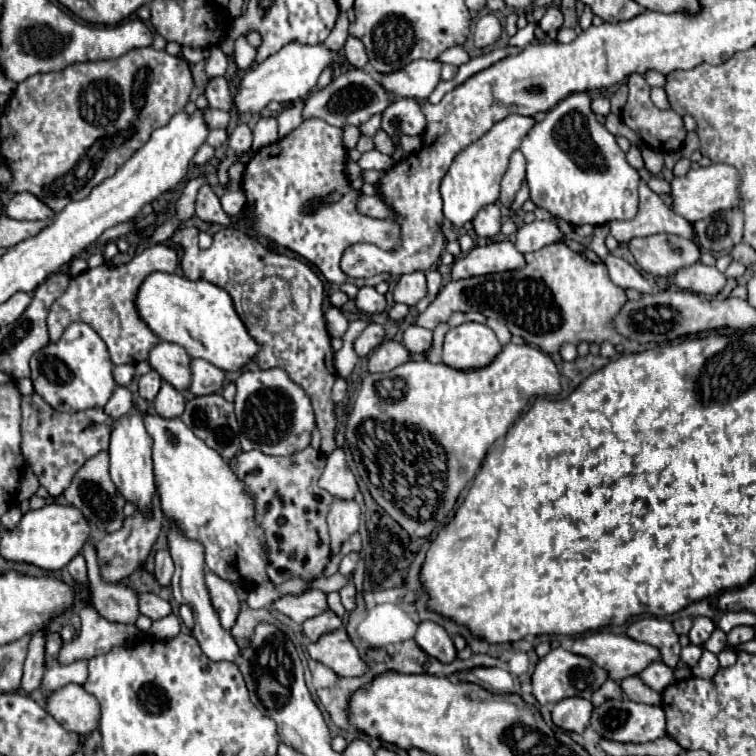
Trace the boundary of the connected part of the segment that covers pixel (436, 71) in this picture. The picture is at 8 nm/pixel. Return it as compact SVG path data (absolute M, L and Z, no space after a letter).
M418 59L402 67L402 71L392 71L390 75L380 75L378 83L390 91L394 97L428 99L440 81L440 63Z

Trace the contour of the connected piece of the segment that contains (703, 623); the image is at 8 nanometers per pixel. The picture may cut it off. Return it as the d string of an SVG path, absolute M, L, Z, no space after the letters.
M696 617L694 619L694 625L692 625L692 629L690 629L690 633L688 633L688 637L690 637L690 641L694 643L694 645L704 645L706 641L708 641L708 637L712 635L712 631L714 631L716 627L714 627L714 623L712 623L712 619L710 617Z

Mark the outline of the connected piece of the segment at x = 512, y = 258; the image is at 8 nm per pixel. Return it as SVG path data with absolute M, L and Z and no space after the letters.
M510 241L478 245L466 257L456 259L452 265L452 279L468 279L476 275L500 273L524 265L522 253Z

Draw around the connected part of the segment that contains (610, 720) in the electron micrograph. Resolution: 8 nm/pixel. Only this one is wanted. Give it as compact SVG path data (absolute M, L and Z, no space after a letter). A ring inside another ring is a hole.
M626 697L620 701L606 701L600 707L594 707L588 727L596 731L602 739L610 739L618 743L648 743L666 735L666 719L660 705L634 703Z

